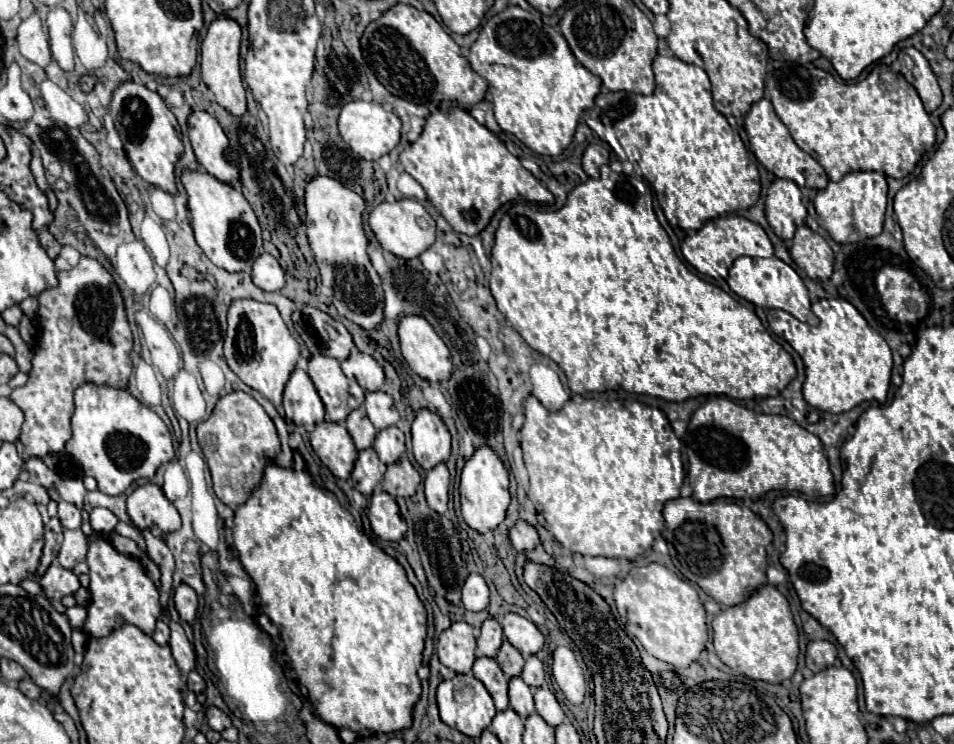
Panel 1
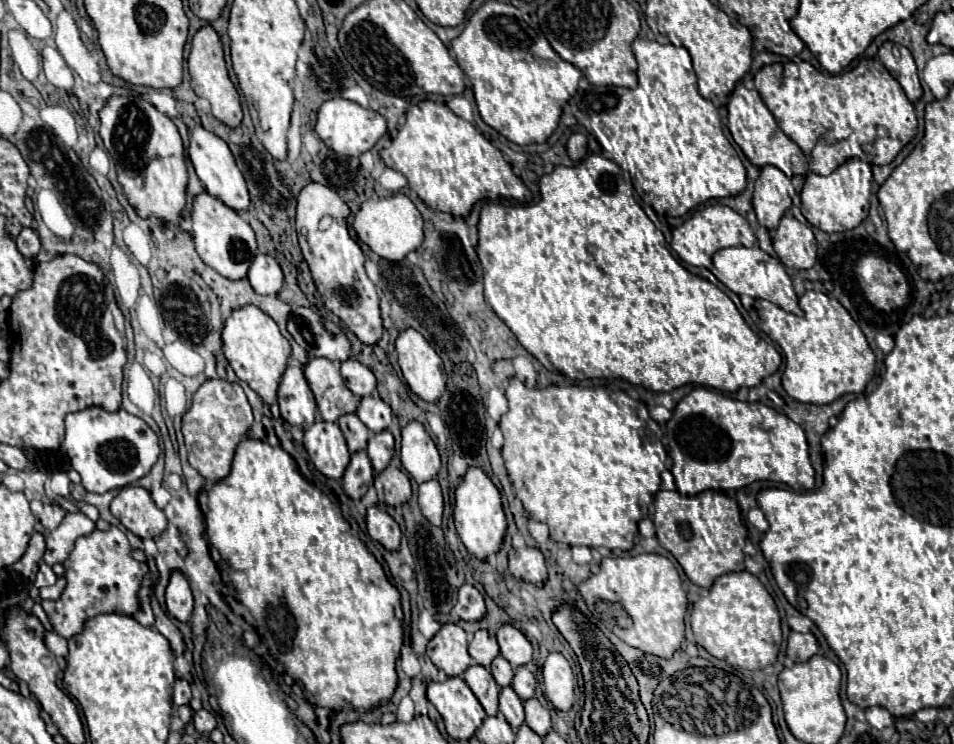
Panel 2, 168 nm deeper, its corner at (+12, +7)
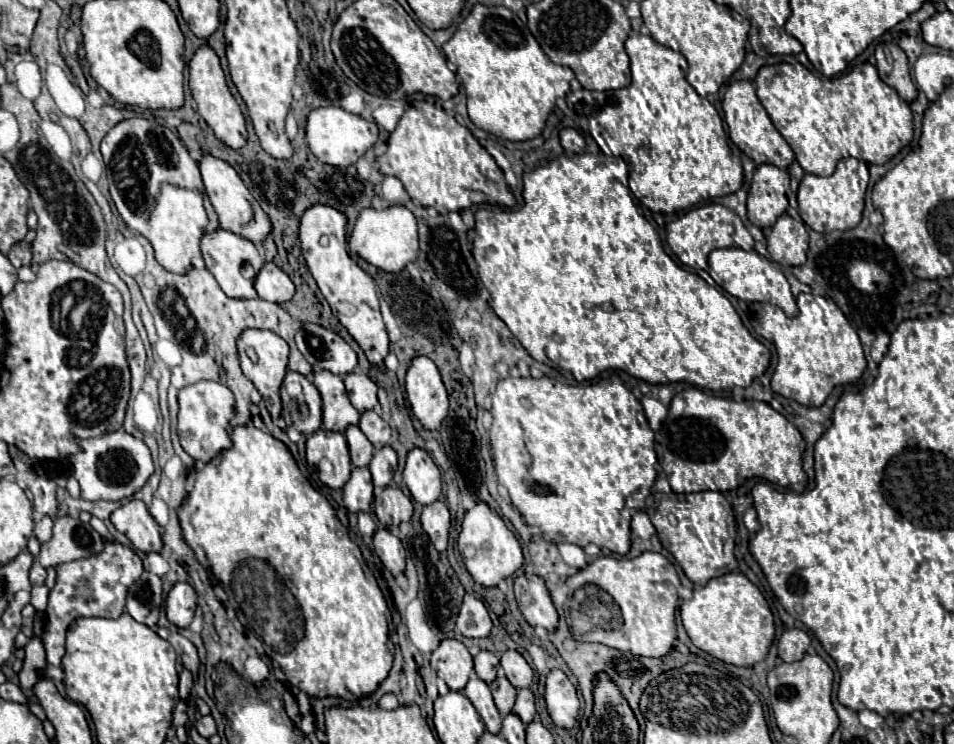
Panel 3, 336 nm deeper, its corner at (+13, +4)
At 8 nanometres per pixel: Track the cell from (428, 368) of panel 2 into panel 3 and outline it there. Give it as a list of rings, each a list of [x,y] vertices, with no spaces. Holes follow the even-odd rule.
[[[417,357],[411,361],[405,391],[415,419],[425,429],[437,431],[449,413],[449,401],[439,369],[429,357]]]

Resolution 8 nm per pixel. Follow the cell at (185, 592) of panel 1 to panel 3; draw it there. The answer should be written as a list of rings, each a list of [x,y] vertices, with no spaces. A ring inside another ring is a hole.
[[[175,583],[167,595],[165,613],[167,619],[177,627],[187,627],[193,621],[197,609],[197,593],[189,583]]]

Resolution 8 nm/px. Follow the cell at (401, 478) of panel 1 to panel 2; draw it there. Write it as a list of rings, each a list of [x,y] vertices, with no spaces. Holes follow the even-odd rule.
[[[388,466],[384,468],[373,480],[373,486],[379,498],[379,504],[387,504],[396,506],[396,504],[404,504],[412,490],[410,490],[410,478],[404,470],[396,468],[396,466]]]

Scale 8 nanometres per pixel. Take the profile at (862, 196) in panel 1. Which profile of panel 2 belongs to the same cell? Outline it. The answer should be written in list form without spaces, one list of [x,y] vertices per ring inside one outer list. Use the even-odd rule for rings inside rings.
[[[856,158],[848,160],[828,176],[810,172],[804,182],[804,194],[800,194],[800,198],[804,196],[802,214],[812,226],[824,232],[852,230],[868,216],[870,190],[872,190],[872,170],[870,164],[864,160]]]

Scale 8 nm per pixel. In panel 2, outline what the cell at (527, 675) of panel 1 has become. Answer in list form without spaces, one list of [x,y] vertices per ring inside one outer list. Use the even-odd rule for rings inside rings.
[[[518,666],[514,680],[512,680],[512,688],[516,690],[516,694],[526,700],[534,696],[534,688],[536,688],[536,678],[534,674],[528,670],[528,666]]]

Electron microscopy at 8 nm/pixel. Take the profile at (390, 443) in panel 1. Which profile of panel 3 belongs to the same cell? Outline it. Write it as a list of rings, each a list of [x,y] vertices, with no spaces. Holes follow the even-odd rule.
[[[383,447],[383,449],[375,451],[375,455],[369,463],[369,471],[371,471],[373,483],[377,487],[387,487],[393,479],[395,469],[397,469],[397,453],[391,447]]]

